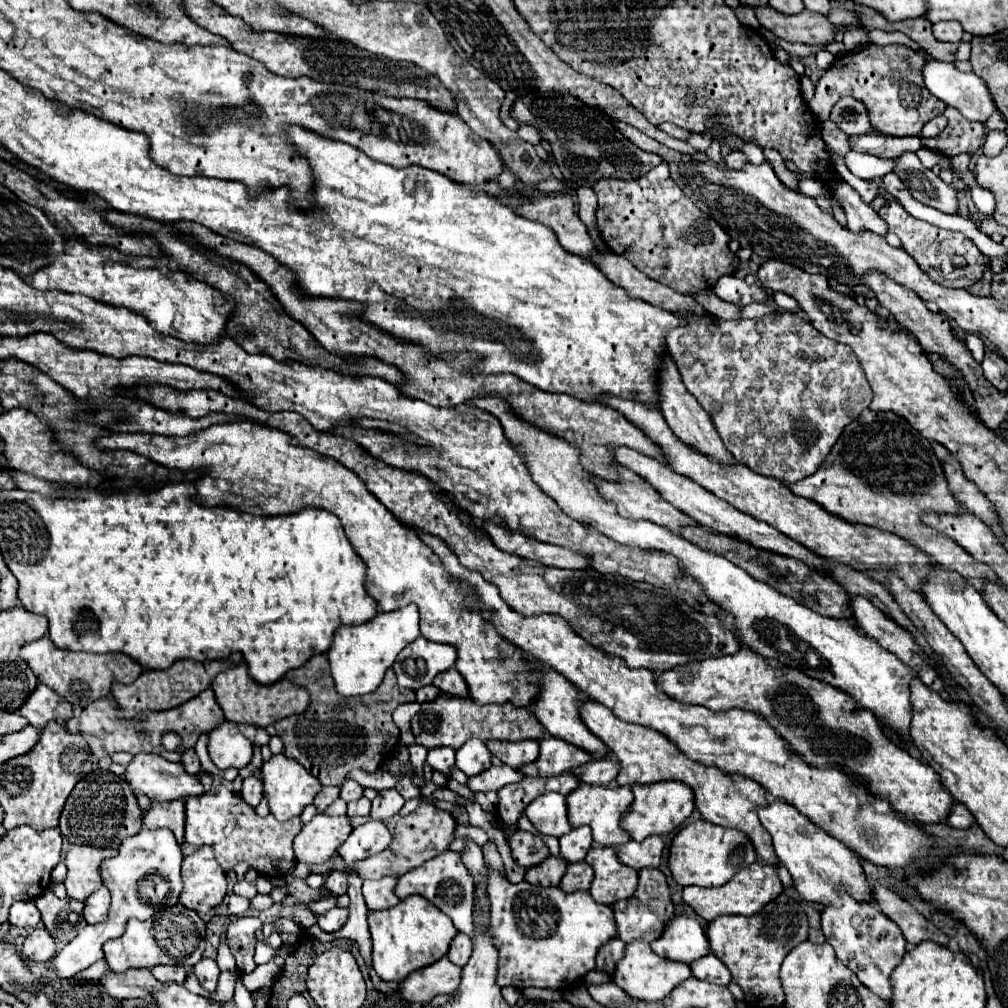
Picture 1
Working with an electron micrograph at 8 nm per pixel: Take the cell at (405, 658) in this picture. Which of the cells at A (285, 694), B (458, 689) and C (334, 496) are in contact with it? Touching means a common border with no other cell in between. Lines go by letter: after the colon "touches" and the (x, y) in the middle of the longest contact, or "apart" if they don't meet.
A: apart
B: touches (441, 673)
C: touches (443, 642)

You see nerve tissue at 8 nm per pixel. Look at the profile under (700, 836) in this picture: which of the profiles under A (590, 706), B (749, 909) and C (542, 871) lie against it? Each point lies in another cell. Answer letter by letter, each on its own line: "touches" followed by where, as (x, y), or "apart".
A: touches (735, 828)
B: touches (724, 882)
C: apart

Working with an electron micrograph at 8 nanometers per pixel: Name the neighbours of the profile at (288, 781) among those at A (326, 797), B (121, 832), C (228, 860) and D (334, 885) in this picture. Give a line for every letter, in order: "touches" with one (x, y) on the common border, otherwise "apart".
A: touches (316, 794)
B: apart
C: touches (283, 820)
D: apart

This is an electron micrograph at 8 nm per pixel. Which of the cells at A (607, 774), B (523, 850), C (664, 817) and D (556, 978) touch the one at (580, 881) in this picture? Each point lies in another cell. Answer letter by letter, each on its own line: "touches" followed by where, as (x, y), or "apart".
A: apart
B: apart
C: apart
D: touches (571, 892)

